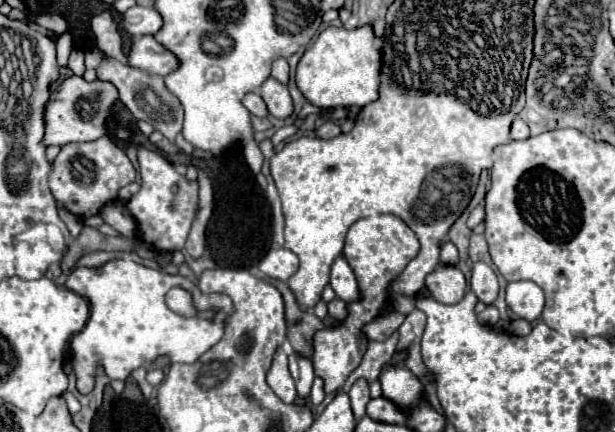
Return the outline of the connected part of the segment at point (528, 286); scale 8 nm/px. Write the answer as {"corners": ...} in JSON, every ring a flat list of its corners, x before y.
{"corners":[[514,281,506,289,508,307,526,321,536,321,544,309,544,293,532,281]]}

